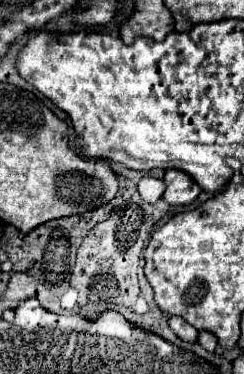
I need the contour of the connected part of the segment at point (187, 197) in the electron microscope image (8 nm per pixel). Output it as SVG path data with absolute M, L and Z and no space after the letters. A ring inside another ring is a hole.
M168 170L164 176L164 182L166 182L164 200L174 206L192 204L202 192L202 188L182 170Z

